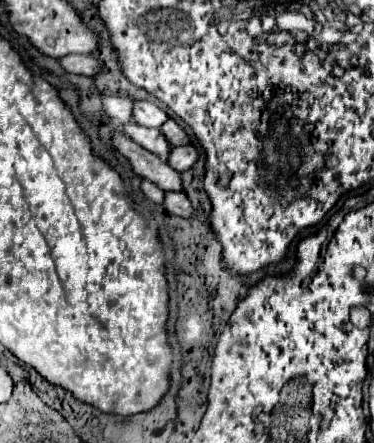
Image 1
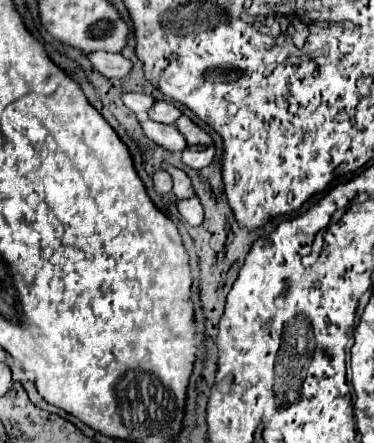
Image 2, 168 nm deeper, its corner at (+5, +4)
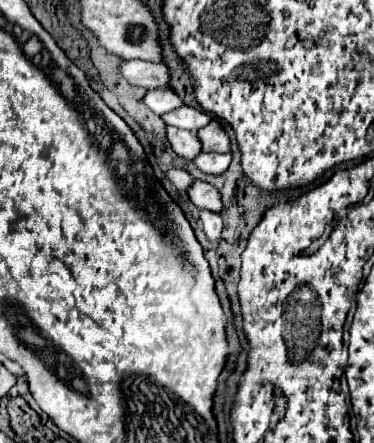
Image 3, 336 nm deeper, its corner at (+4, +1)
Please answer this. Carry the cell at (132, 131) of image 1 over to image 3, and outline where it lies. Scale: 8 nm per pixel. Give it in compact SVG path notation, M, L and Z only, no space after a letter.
M166 127L166 137L168 137L172 149L184 159L192 161L194 155L198 155L202 151L198 137L190 131L184 131L184 129L178 129L178 127Z

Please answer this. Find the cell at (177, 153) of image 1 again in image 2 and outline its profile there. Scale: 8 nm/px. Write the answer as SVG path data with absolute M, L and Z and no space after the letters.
M187 146L181 154L183 162L195 170L201 170L209 166L217 156L217 150L213 146Z

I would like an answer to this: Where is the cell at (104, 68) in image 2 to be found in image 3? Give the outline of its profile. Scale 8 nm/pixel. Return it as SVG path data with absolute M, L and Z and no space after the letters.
M122 61L118 65L120 75L132 83L132 85L140 85L144 89L158 89L158 87L166 87L168 83L168 69L162 63L150 63L150 61Z

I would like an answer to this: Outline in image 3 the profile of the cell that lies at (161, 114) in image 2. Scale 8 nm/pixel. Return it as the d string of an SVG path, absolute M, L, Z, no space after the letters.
M180 107L180 109L174 109L170 113L164 113L162 121L166 125L174 125L174 127L188 129L188 131L196 133L200 127L210 123L212 117L206 115L204 111L198 111L198 109L192 109L192 107Z

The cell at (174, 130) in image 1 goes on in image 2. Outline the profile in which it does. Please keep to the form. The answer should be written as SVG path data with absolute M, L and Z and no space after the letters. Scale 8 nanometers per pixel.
M181 116L175 126L181 130L181 134L187 138L189 144L203 144L203 146L211 146L213 144L213 138L203 130L199 128L189 116Z

